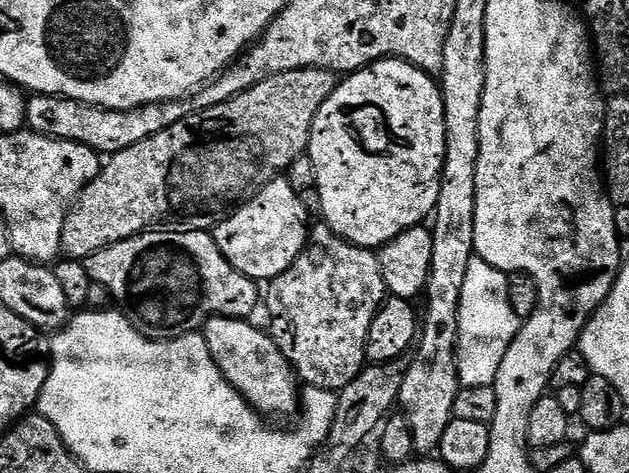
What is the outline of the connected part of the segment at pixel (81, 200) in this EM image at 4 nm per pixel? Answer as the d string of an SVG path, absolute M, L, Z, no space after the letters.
M295 69L294 71L272 73L270 79L262 79L262 83L242 91L236 97L226 99L226 103L218 103L214 107L198 109L195 113L183 117L178 123L166 127L166 131L162 131L150 139L142 139L138 143L134 143L134 147L126 147L120 153L111 154L103 162L100 174L84 186L80 196L72 202L68 212L65 213L60 235L61 254L68 259L86 259L91 253L96 253L98 250L106 248L107 245L124 241L128 237L133 237L136 233L151 230L153 227L163 226L160 225L163 221L188 221L184 223L192 227L207 226L207 221L212 221L211 223L219 222L233 206L243 202L253 190L263 185L264 182L273 180L277 175L288 171L284 169L290 168L299 157L303 158L307 154L308 140L310 139L314 119L318 115L322 103L326 103L326 99L334 92L337 84L337 74L333 73L331 69Z

